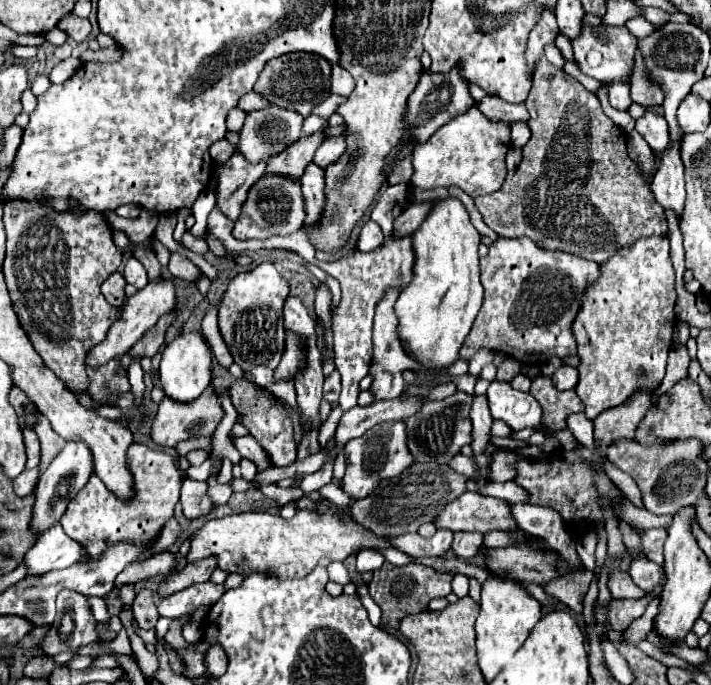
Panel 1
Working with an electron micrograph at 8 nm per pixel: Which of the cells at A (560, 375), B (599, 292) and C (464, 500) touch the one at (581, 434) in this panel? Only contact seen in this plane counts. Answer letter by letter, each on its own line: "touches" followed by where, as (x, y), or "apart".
A: apart
B: touches (587, 416)
C: apart

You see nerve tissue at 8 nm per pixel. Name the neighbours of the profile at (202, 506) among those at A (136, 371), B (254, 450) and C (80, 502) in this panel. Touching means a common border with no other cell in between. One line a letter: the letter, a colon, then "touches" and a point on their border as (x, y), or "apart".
A: apart
B: apart
C: touches (180, 488)

